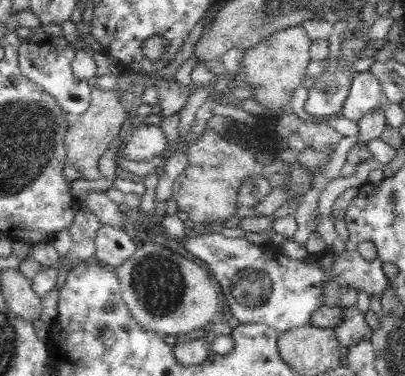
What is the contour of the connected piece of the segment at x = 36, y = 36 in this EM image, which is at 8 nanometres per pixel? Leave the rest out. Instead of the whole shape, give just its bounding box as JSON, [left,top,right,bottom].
[18,28,91,117]

